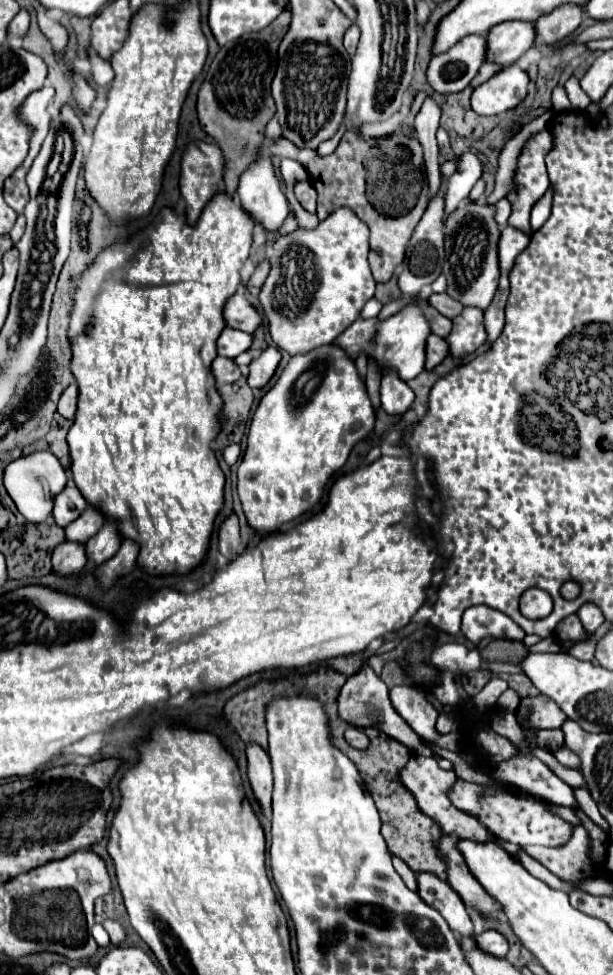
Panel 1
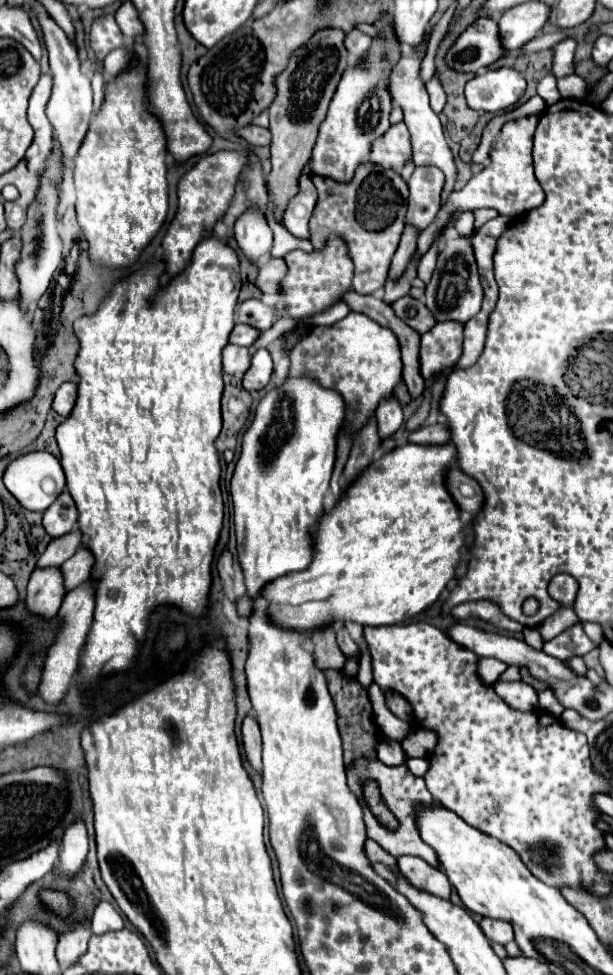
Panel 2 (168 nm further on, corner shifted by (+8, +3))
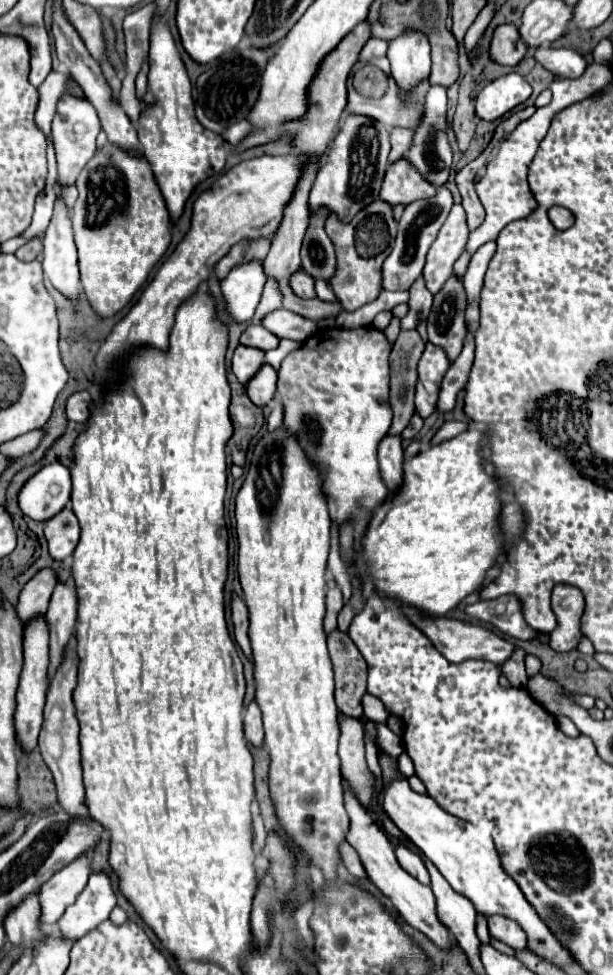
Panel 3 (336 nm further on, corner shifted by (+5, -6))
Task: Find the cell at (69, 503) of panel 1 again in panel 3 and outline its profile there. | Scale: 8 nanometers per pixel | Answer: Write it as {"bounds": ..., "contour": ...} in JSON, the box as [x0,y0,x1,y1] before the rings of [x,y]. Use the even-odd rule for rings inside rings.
{"bounds":[45,506,79,562],"contour":[[[69,506],[45,522],[45,538],[49,542],[49,554],[53,560],[63,562],[73,554],[79,542],[79,524]]]}

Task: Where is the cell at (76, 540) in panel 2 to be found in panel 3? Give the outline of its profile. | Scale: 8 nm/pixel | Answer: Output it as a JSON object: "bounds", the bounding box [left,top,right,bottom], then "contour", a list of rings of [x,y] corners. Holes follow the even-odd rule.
{"bounds":[15,568,57,624],"contour":[[[45,568],[41,572],[37,572],[39,576],[31,578],[21,596],[19,596],[19,602],[15,606],[15,612],[19,616],[19,620],[25,624],[29,624],[31,620],[35,620],[35,616],[43,616],[47,612],[47,604],[49,604],[49,598],[53,594],[53,588],[57,584],[57,576],[53,570]]]}

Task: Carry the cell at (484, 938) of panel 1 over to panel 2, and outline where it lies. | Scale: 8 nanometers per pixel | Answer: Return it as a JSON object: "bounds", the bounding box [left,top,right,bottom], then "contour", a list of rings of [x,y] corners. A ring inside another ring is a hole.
{"bounds":[480,919,514,945],"contour":[[[482,919],[480,921],[480,927],[484,931],[484,935],[494,941],[494,943],[500,943],[500,945],[506,945],[514,939],[514,931],[512,927],[508,927],[508,923],[504,921],[496,921],[496,919]]]}

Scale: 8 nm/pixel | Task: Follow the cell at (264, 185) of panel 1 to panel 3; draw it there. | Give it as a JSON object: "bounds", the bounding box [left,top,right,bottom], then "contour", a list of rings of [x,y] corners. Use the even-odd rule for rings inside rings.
{"bounds":[221,260,267,324],"contour":[[[253,260],[237,264],[221,282],[225,312],[233,322],[243,324],[253,318],[253,312],[261,300],[265,280],[267,278],[263,272],[263,264]]]}

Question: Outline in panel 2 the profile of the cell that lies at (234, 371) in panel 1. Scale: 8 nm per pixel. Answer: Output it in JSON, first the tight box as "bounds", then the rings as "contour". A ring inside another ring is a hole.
{"bounds":[222,345,250,373],"contour":[[[226,345],[222,351],[222,369],[224,373],[244,373],[250,367],[250,351],[248,347]]]}

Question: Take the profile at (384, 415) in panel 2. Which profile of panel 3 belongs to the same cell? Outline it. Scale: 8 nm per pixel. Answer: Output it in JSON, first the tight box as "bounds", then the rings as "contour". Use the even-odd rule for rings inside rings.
{"bounds":[379,436,403,494],"contour":[[[385,436],[379,444],[381,478],[389,492],[395,494],[403,484],[403,446],[399,436]]]}

